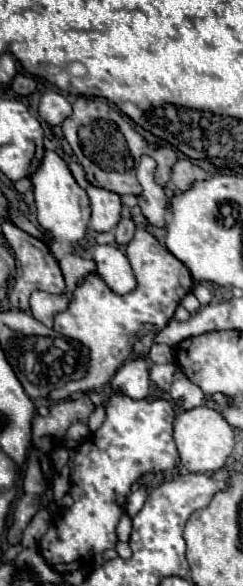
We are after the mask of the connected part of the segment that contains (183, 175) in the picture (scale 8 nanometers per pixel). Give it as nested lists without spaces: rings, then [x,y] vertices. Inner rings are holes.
[[[182,157],[178,159],[178,163],[172,167],[172,185],[178,189],[178,191],[188,191],[192,183],[196,181],[204,181],[208,175],[204,169],[192,165],[190,159]]]

